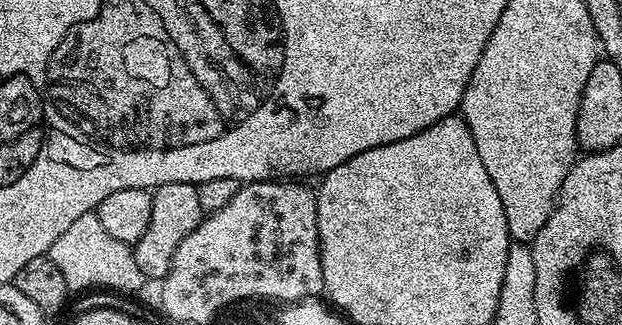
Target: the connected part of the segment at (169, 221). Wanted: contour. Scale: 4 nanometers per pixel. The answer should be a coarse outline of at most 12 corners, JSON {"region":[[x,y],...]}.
{"region":[[192,183],[153,188],[133,244],[143,280],[160,281],[176,245],[202,224]]}

